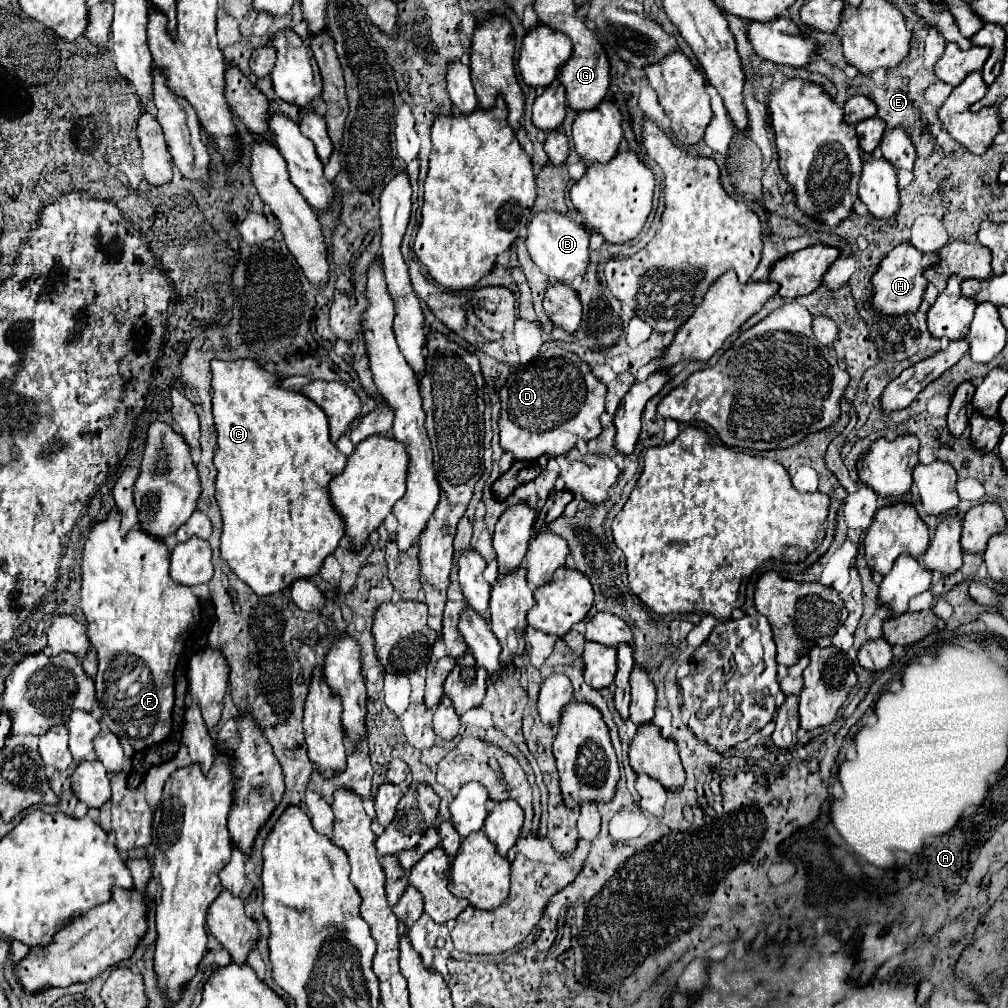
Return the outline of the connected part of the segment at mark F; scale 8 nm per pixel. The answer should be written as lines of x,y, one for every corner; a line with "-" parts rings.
118,510
90,530
82,550
82,610
100,660
96,700
104,710
104,724
136,752
172,732
176,654
182,654
190,631
201,621
199,599
190,588
174,584
168,556
166,544
152,544
136,530
122,538

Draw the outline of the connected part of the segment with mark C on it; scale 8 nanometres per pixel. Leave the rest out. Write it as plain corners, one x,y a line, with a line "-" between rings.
212,360
212,412
218,430
216,502
224,522
220,558
258,596
282,592
294,580
318,574
324,558
338,548
344,536
344,520
330,502
328,484
344,470
346,456
330,442
324,412
304,394
284,390
276,382
276,374
262,370
252,360

